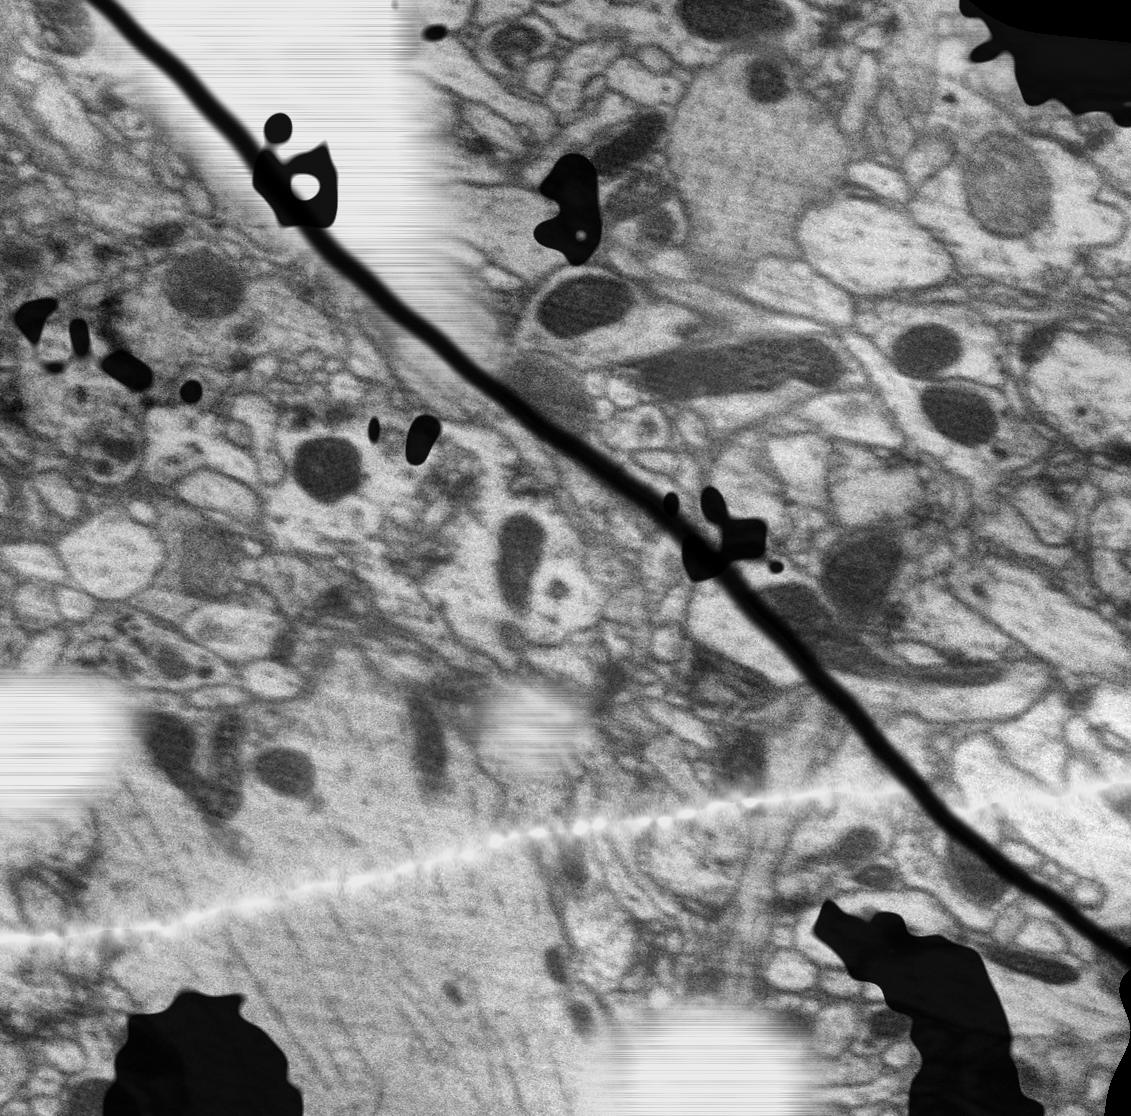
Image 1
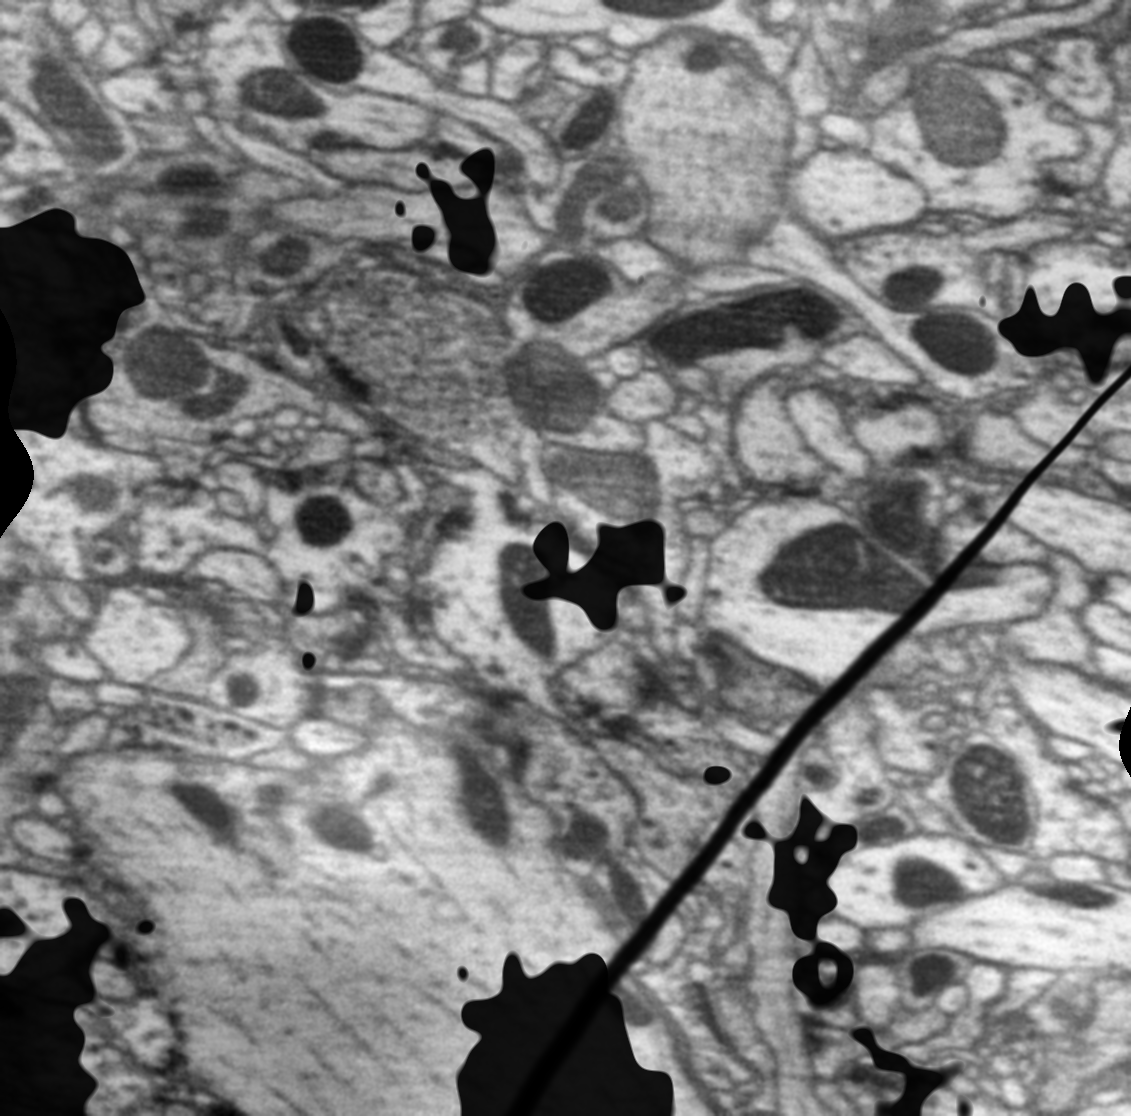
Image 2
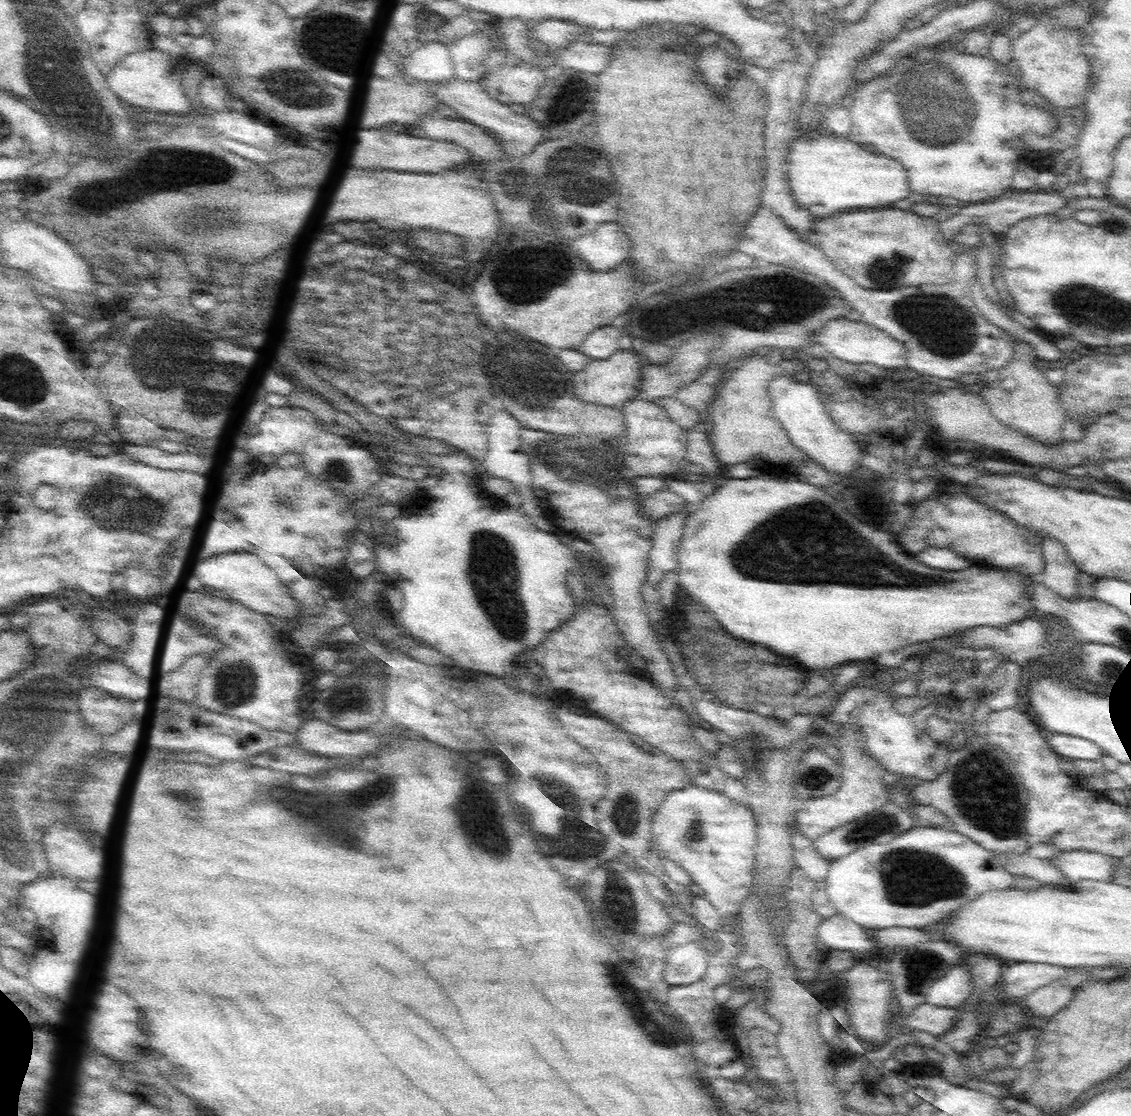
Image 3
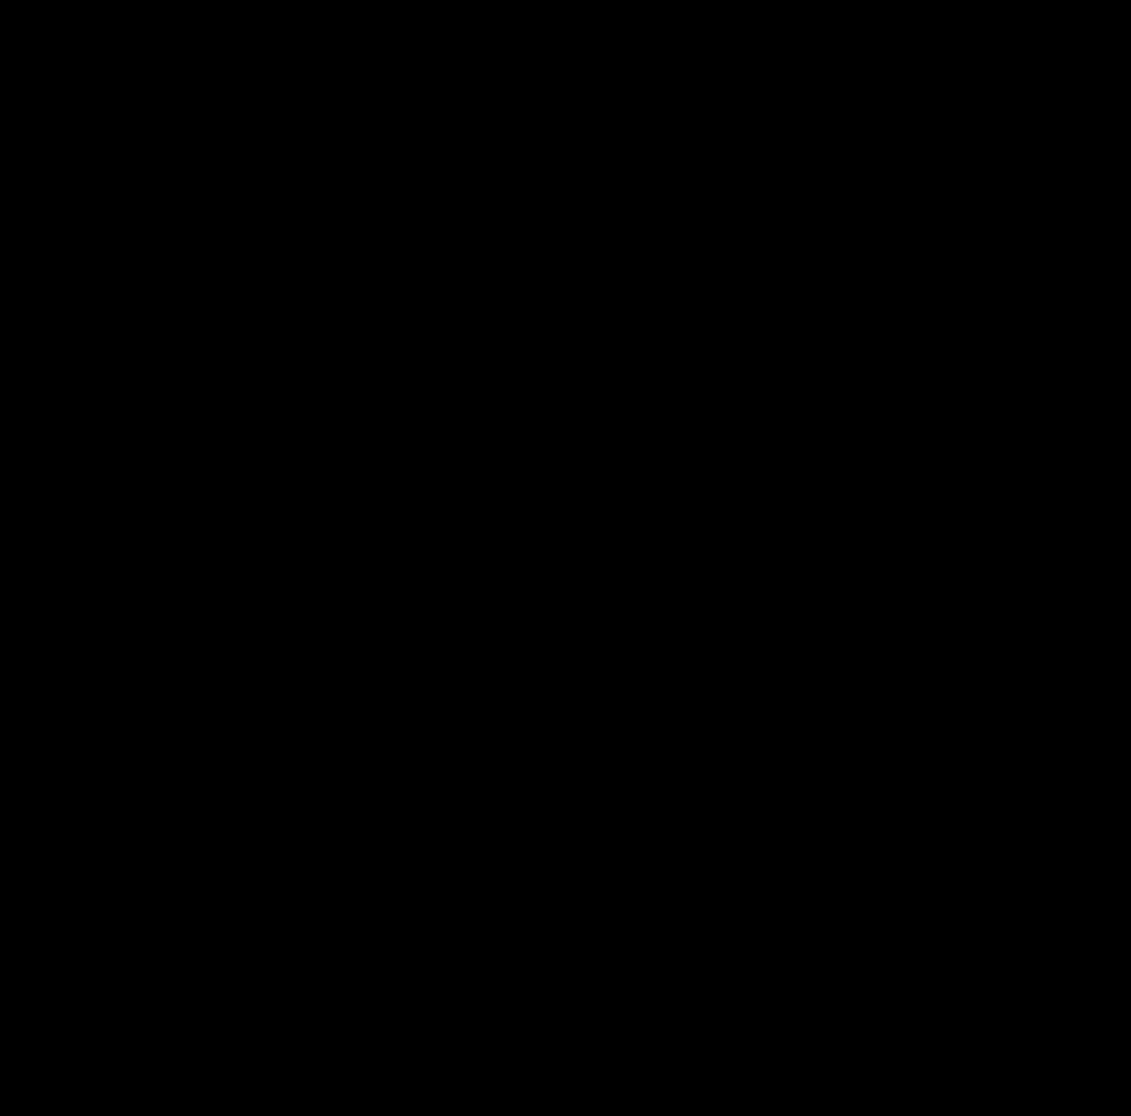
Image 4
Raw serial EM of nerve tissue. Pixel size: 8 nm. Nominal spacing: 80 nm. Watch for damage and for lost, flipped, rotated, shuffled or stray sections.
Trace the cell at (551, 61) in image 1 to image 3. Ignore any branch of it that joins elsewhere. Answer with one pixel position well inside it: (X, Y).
(432, 63)

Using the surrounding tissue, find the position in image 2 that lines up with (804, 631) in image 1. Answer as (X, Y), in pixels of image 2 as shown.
(852, 573)

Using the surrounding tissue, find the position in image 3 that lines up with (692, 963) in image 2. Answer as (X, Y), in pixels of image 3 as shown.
(717, 987)

